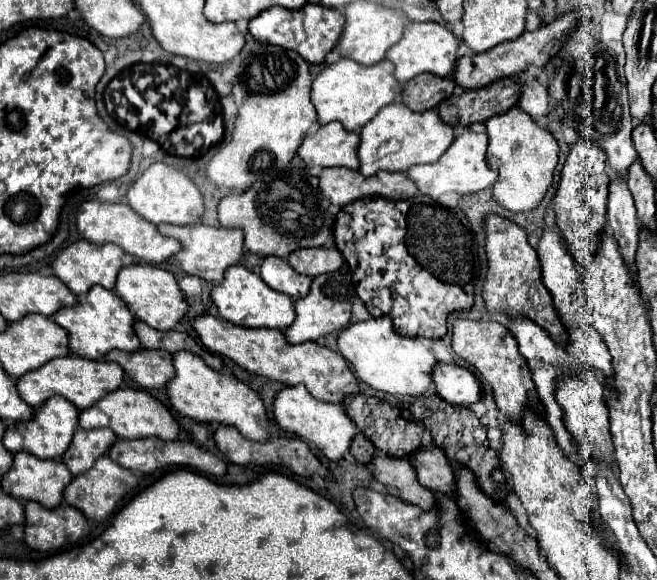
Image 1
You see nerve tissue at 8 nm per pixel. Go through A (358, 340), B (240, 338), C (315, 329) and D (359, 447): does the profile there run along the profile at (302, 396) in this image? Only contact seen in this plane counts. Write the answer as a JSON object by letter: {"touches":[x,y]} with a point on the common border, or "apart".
{"A":"apart","B":{"touches":[312,395]},"C":"apart","D":{"touches":[352,441]}}

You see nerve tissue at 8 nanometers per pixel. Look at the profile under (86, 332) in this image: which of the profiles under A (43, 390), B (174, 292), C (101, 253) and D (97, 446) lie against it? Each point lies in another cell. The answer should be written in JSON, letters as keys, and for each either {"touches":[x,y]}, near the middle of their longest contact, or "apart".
{"A":{"touches":[86,357]},"B":{"touches":[125,303]},"C":{"touches":[93,286]},"D":"apart"}

